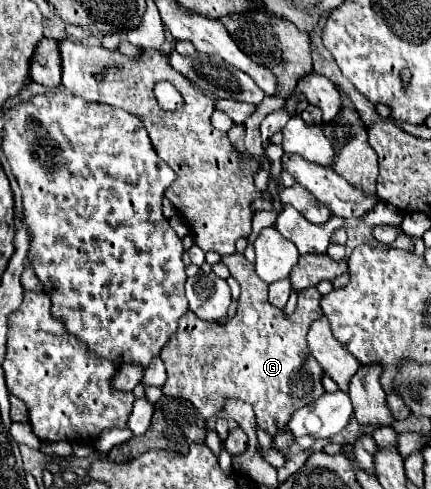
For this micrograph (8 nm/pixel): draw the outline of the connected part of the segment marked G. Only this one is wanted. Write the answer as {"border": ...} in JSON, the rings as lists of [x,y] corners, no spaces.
{"border":[[[243,254],[223,256],[223,264],[227,264],[231,276],[241,286],[237,314],[225,324],[209,324],[189,310],[179,318],[177,334],[161,350],[167,368],[163,392],[189,400],[205,420],[223,408],[225,398],[245,400],[253,406],[257,424],[273,436],[277,428],[287,426],[289,416],[297,408],[313,404],[325,392],[321,386],[323,370],[307,348],[307,332],[323,316],[319,306],[321,294],[315,286],[307,288],[299,294],[297,310],[285,316],[269,304],[267,284],[255,274],[253,264]]]}

